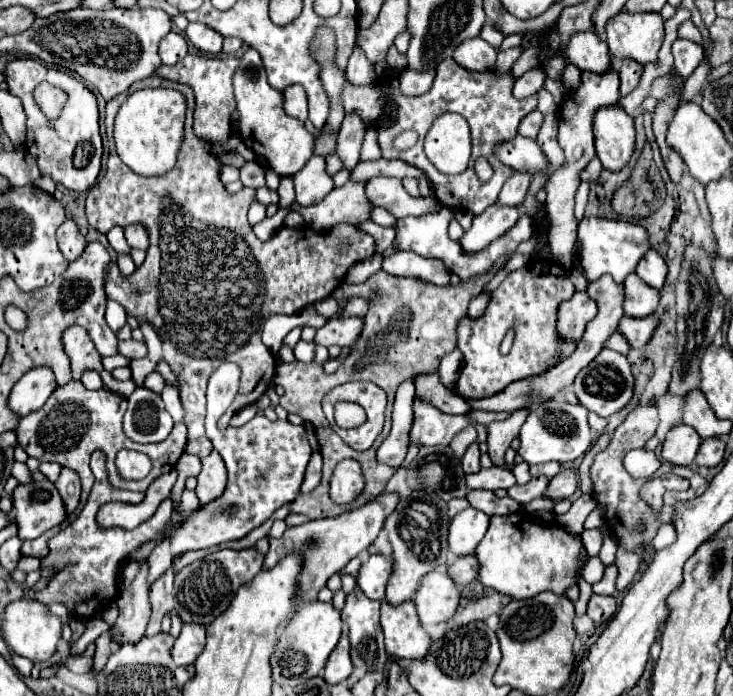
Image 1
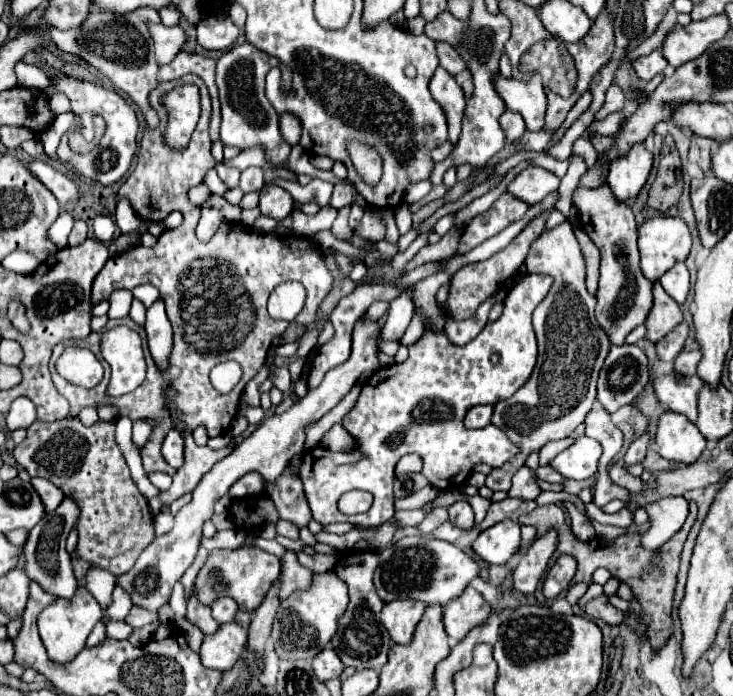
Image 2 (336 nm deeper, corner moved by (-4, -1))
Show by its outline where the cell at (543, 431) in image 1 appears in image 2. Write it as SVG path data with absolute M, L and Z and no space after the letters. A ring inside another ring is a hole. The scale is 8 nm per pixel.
M576 436L576 442L560 452L550 466L558 470L564 478L586 480L598 472L598 460L602 456L602 446L586 436Z

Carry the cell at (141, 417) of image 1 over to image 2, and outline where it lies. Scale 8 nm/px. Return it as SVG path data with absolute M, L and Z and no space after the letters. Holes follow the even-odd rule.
M170 430L170 434L164 440L162 454L174 470L178 470L184 464L184 438L178 430Z

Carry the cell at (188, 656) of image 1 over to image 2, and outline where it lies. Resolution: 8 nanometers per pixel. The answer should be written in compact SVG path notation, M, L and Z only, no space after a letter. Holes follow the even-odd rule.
M236 622L222 624L214 636L206 636L200 648L200 660L214 670L232 670L244 652L248 630Z

